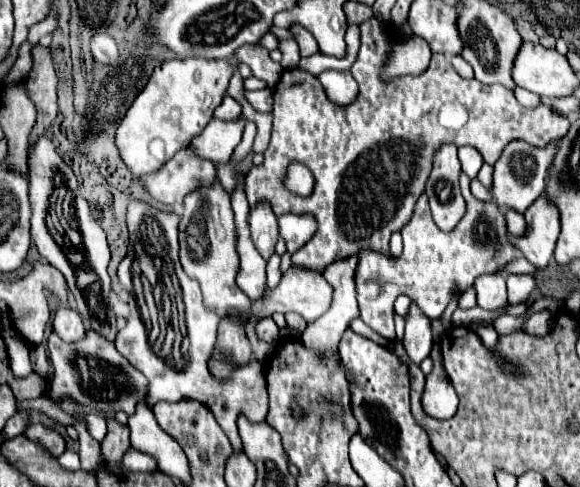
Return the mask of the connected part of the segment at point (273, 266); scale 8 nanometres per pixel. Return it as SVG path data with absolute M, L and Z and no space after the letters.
M274 253L268 259L268 265L266 265L266 285L268 287L276 287L280 277L282 277L282 273L280 273L280 257Z

